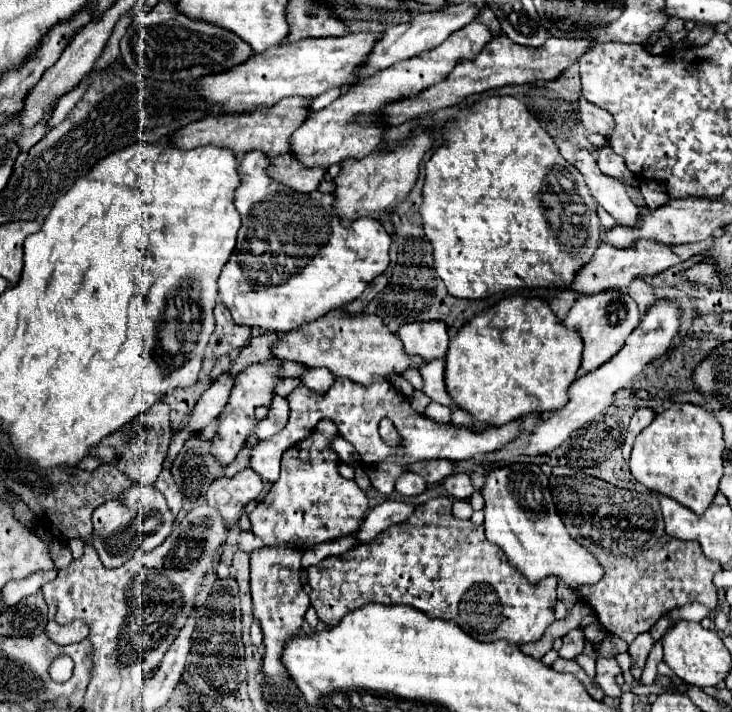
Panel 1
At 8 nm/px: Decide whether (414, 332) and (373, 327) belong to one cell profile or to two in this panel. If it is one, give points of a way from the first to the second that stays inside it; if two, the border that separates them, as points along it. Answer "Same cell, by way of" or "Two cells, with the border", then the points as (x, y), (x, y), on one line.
Two cells, with the border (397, 333), (408, 354), (412, 356), (418, 355), (427, 361)

